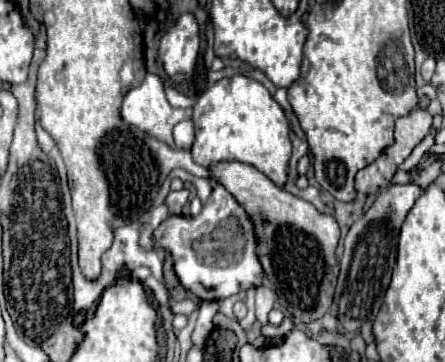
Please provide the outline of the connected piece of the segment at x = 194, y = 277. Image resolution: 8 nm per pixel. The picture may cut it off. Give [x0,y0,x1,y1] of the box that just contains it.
[154,183,262,301]

